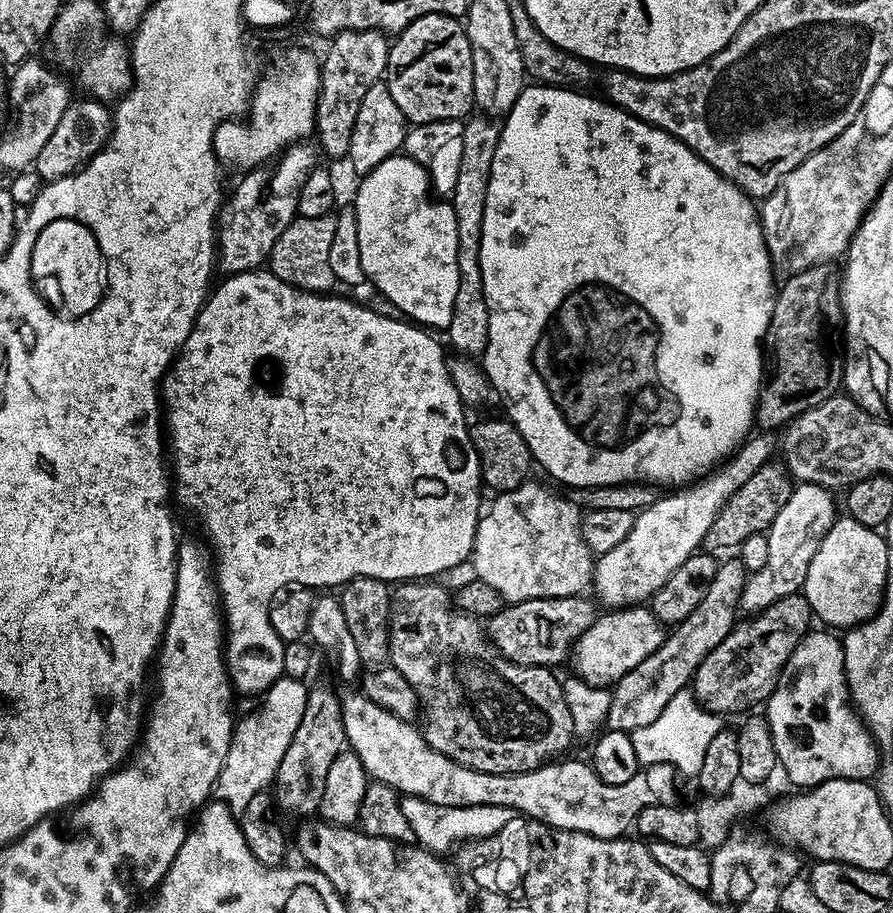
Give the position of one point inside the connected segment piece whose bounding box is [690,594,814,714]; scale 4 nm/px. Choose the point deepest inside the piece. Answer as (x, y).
(744, 668)

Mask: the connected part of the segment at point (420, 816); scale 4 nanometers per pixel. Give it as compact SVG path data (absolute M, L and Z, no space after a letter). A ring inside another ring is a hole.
M404 796L400 804L409 829L414 832L415 843L437 854L444 854L465 842L485 840L498 834L514 815L512 809L502 806L438 806L417 796Z

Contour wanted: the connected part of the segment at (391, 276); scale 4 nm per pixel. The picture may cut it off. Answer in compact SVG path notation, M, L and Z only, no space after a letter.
M397 154L386 158L386 162L374 166L374 170L367 172L359 183L360 185L356 188L354 207L358 218L358 255L362 257L362 270L364 271L365 281L373 284L377 292L381 292L391 302L393 309L397 313L403 314L409 321L415 322L428 330L437 330L436 328L446 330L450 326L450 318L454 314L454 298L458 294L458 282L460 281L460 275L458 274L458 222L454 218L451 203L445 202L440 198L433 198L430 195L428 172L407 154Z

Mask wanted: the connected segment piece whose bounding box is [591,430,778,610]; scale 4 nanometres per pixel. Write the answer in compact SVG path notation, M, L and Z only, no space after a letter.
M766 430L755 433L745 439L736 452L711 474L687 488L675 491L678 492L676 494L657 497L654 503L637 513L626 538L599 555L593 563L591 585L596 592L595 599L612 610L633 607L651 599L662 583L670 578L670 574L699 551L712 522L734 492L773 459L778 440L772 436L775 435Z

